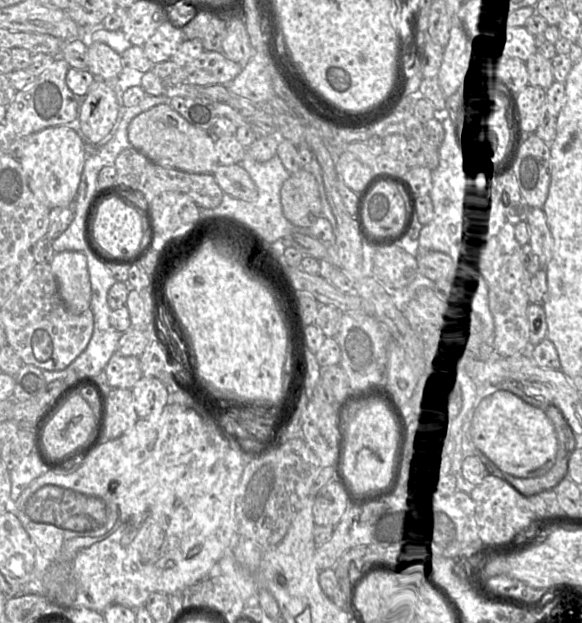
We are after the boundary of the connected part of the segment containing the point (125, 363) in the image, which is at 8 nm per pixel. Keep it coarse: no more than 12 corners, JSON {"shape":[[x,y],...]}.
{"shape":[[113,354],[111,388],[131,389],[143,376],[139,357]]}

